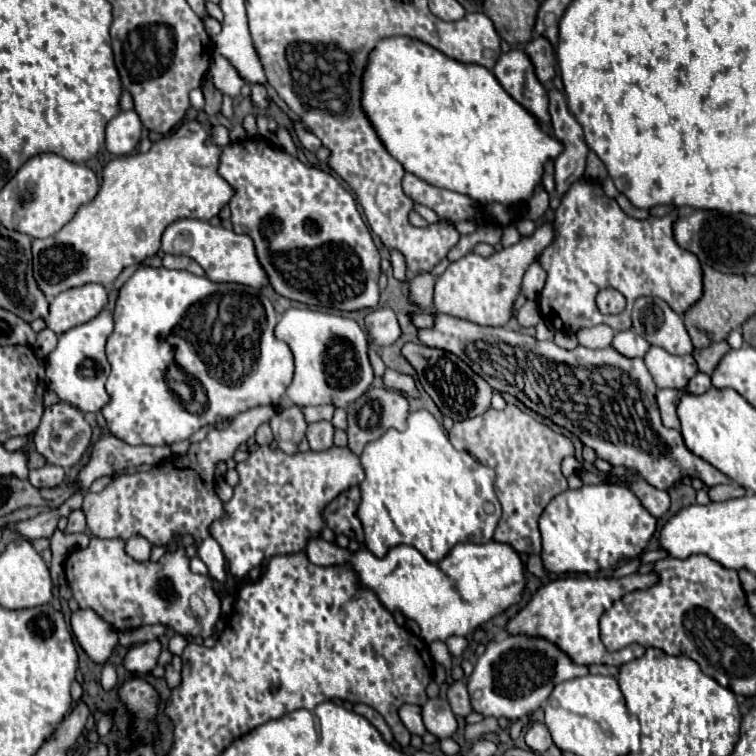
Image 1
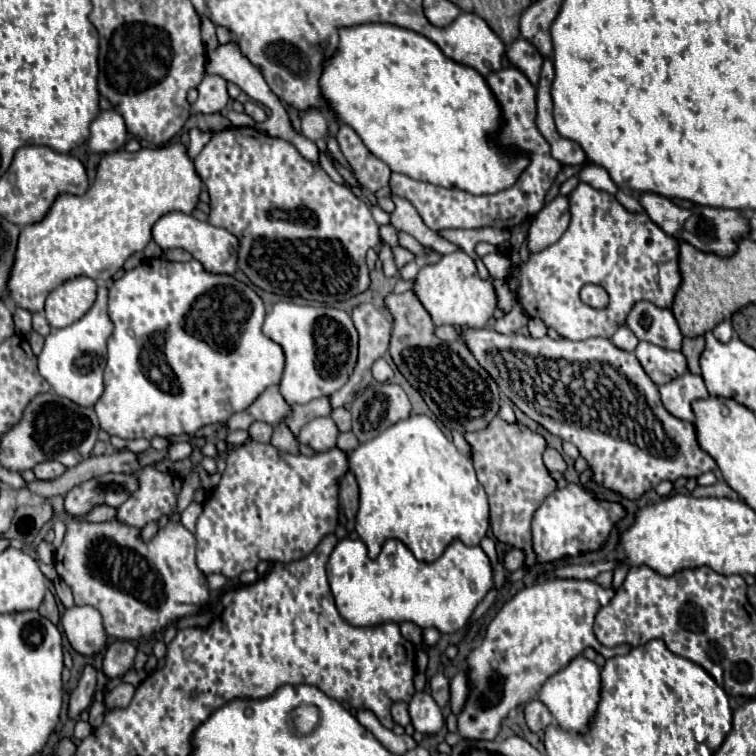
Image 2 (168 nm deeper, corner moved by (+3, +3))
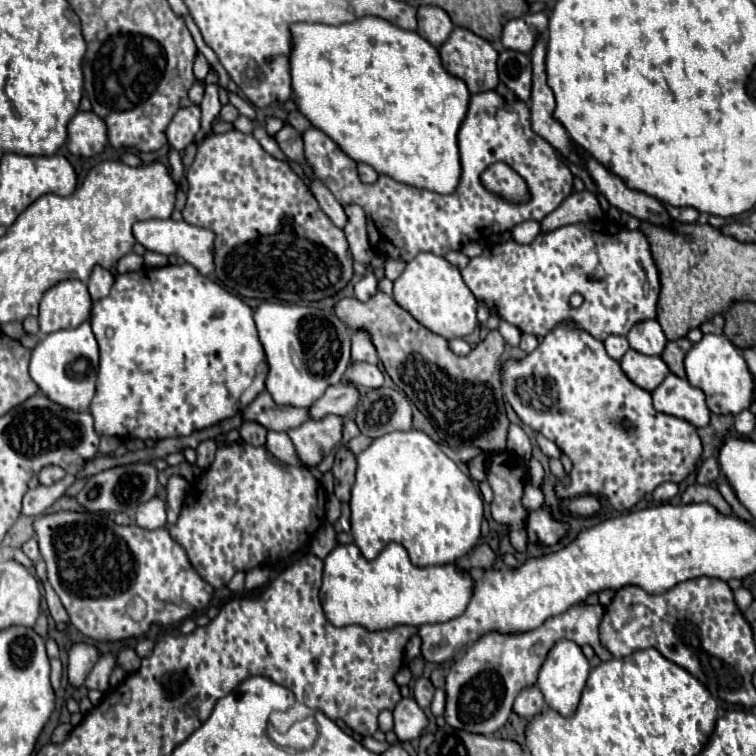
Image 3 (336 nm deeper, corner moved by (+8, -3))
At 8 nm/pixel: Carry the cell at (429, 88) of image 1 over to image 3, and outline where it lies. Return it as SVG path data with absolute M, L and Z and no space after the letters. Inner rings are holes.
M364 16L340 26L298 22L290 26L290 34L292 100L314 128L332 138L346 156L370 164L378 174L438 194L454 192L460 178L456 134L466 116L470 92L460 78L444 70L440 54L430 42L418 32L404 30L378 16Z

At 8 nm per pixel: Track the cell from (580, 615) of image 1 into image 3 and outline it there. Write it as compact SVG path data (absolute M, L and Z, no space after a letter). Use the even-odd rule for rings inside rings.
M578 604L560 616L548 618L540 628L530 632L508 634L508 636L498 632L484 634L478 642L472 644L472 648L468 648L464 658L454 662L448 670L446 710L444 710L446 722L452 728L468 730L474 734L486 734L486 736L500 730L512 712L516 694L524 686L530 686L536 682L538 670L548 650L554 646L554 642L562 638L568 638L578 646L590 644L602 660L610 660L612 654L600 644L600 638L598 638L598 626L600 626L602 614L604 614L604 608L600 604L598 606Z

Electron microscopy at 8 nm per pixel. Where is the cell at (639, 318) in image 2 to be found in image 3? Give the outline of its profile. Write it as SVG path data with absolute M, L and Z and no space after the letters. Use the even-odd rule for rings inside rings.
M642 320L634 324L634 328L628 332L626 338L632 350L648 356L660 356L668 342L656 320Z

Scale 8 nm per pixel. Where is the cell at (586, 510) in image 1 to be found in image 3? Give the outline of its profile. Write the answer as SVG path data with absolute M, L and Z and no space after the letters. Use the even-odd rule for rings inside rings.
M540 508L528 516L528 538L532 542L540 542L546 546L552 546L564 536L568 530L566 524L560 524L550 518L550 510Z

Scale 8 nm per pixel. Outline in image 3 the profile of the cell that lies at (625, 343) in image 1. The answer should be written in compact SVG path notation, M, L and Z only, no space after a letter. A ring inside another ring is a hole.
M608 336L608 338L604 340L604 348L606 348L606 352L608 352L610 358L620 360L630 346L628 346L628 342L626 342L624 336Z

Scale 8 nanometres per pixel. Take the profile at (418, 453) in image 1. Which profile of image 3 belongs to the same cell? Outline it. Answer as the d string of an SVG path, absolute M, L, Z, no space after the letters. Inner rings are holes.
M422 430L390 432L376 438L362 454L356 456L356 480L350 498L350 526L352 536L366 560L374 560L386 544L402 544L414 566L444 566L468 554L480 538L482 526L482 496L466 476Z

